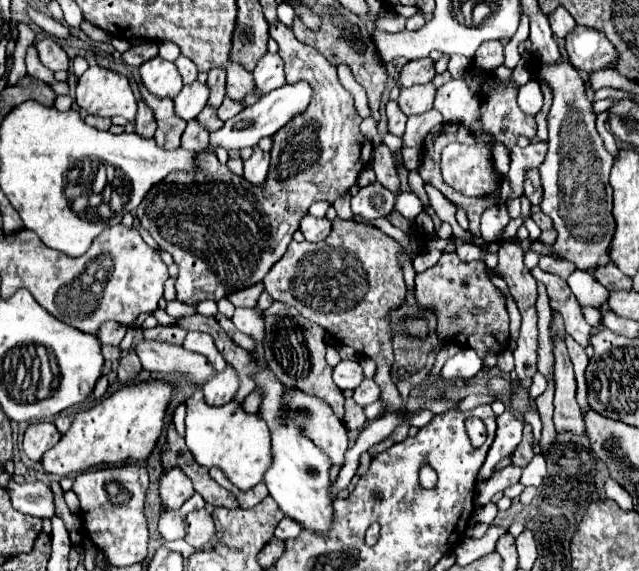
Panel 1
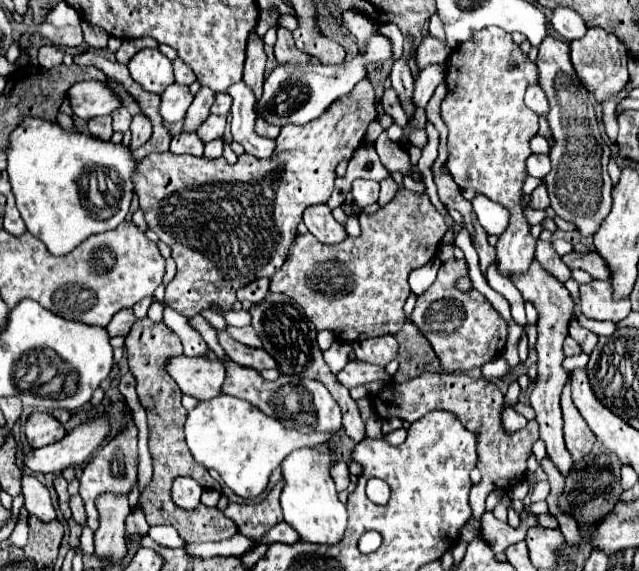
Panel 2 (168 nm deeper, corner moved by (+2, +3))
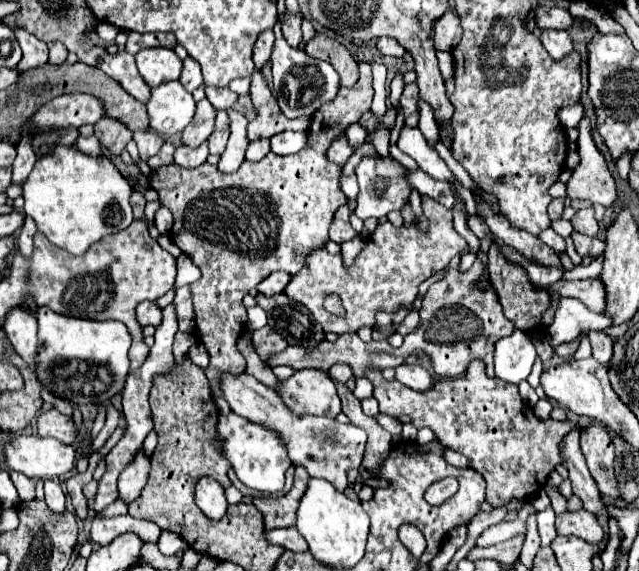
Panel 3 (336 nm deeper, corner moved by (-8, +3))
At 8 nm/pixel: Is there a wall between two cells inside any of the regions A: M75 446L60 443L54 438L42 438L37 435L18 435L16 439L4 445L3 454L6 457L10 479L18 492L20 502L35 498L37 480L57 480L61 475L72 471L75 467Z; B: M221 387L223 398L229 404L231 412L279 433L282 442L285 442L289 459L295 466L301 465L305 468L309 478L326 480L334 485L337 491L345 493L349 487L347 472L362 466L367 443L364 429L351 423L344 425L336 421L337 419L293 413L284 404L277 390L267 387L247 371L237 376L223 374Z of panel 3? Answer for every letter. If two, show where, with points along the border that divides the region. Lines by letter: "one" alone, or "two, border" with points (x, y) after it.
A: two, border (9, 472), (21, 472), (36, 480)
B: one

